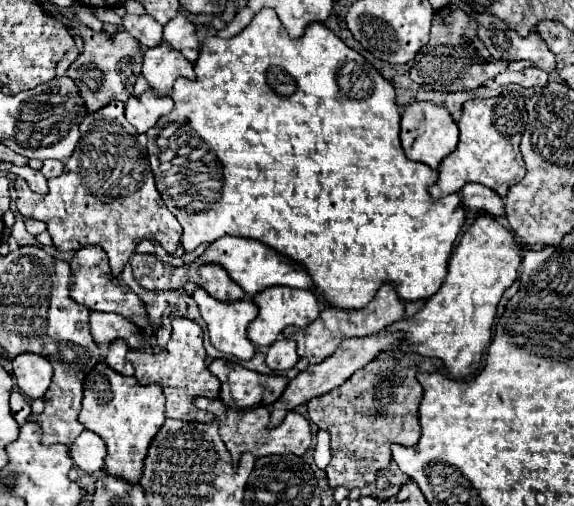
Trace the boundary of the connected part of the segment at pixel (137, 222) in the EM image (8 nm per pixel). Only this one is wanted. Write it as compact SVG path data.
M112 101L110 105L102 107L100 111L88 113L84 121L80 123L82 137L78 143L78 149L70 157L72 163L66 163L66 169L60 177L50 179L50 193L42 195L36 199L36 193L30 189L24 189L22 199L16 203L16 209L20 215L44 221L48 225L48 233L52 235L54 247L58 251L78 251L88 245L100 245L108 259L110 259L110 269L112 277L118 277L128 263L130 255L134 253L136 245L144 239L160 243L166 253L174 255L178 245L180 245L180 235L182 227L178 219L168 211L164 205L160 193L154 187L154 177L150 171L148 163L148 153L146 153L146 135L140 135L124 117L124 103Z

